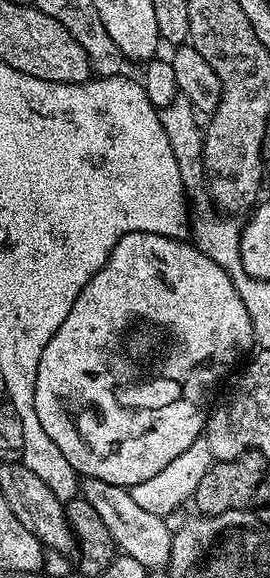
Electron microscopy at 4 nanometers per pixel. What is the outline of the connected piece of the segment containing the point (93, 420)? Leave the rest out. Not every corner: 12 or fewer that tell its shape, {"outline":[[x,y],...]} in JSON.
{"outline":[[127,233],[39,357],[78,476],[130,489],[254,347],[232,277]]}

